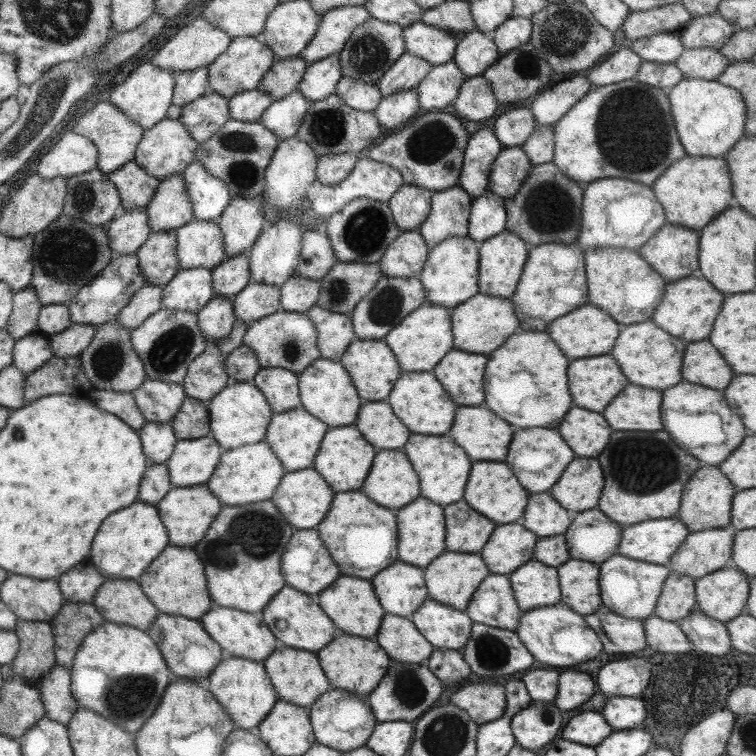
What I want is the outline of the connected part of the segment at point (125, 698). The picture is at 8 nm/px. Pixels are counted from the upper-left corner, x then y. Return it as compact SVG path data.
M107 621L83 638L69 674L69 690L79 707L109 718L130 734L139 730L145 718L153 714L165 687L173 679L159 649L146 632Z

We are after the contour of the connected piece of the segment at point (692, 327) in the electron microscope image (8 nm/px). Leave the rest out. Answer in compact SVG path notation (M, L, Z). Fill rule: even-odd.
M698 274L691 275L693 278L682 278L677 281L669 281L664 288L651 319L661 330L673 335L675 338L685 340L703 340L713 328L713 320L719 314L723 296L713 288L711 283L701 278Z

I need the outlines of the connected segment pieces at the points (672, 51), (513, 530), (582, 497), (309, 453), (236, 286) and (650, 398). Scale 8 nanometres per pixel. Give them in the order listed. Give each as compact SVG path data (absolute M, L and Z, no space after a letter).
M661 33L642 37L628 46L632 52L641 57L641 60L661 64L674 63L685 50L677 33Z
M519 524L497 525L491 532L479 553L490 573L509 575L532 558L537 536Z
M575 456L549 494L561 508L574 515L597 507L601 488L603 474L597 460Z
M302 406L281 413L272 413L265 431L264 441L275 453L285 472L311 467L318 452L320 441L329 427L310 415Z
M245 254L226 257L210 273L215 297L231 299L250 283L248 257Z
M629 384L609 402L601 416L611 426L611 430L655 432L663 428L659 418L659 404L661 392Z

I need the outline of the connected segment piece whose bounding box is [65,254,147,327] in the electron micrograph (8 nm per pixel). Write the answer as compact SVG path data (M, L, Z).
M134 254L113 256L100 274L93 278L89 284L82 286L77 294L65 304L69 309L70 321L94 327L113 322L117 312L129 302L139 288L146 284Z

